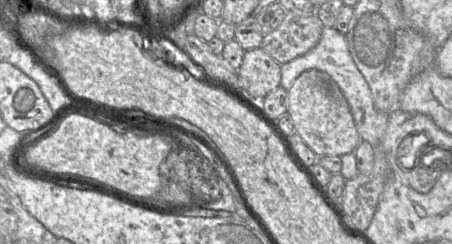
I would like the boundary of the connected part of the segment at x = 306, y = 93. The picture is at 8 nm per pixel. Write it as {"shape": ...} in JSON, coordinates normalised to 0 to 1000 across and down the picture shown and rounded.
{"shape":[[[673,291],[637,369],[637,455],[655,545],[708,639],[757,639],[783,623],[801,578],[774,439],[750,348],[721,295]]]}

